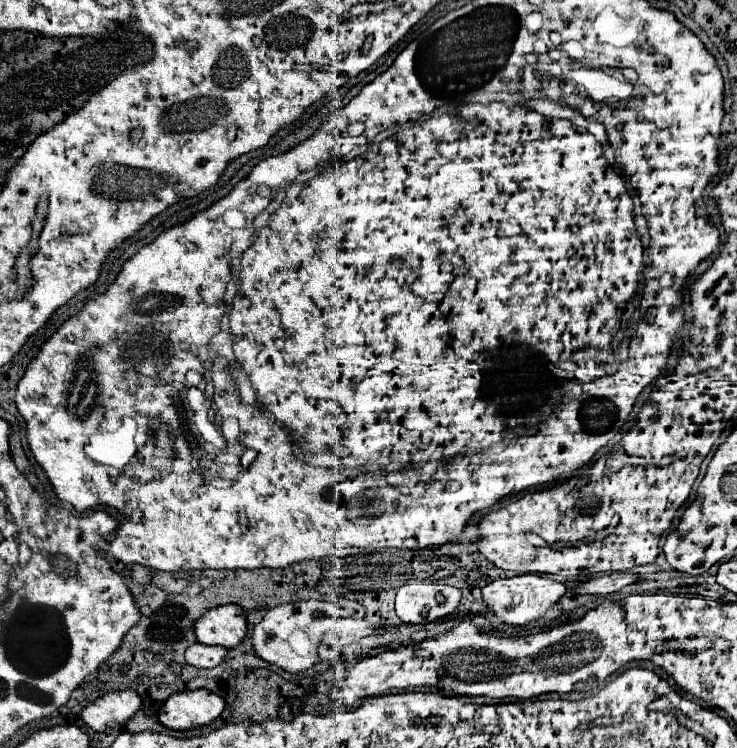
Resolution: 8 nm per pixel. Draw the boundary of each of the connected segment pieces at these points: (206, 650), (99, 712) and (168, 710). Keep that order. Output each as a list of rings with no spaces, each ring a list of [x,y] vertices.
[[[195,643],[185,651],[185,659],[193,667],[217,667],[223,663],[225,655],[227,655],[225,647],[203,645],[203,643]]]
[[[111,691],[89,703],[81,717],[93,731],[107,731],[113,727],[123,727],[141,707],[143,701],[137,691]]]
[[[209,689],[181,691],[171,695],[159,711],[159,721],[175,731],[205,727],[225,709],[225,699]]]

